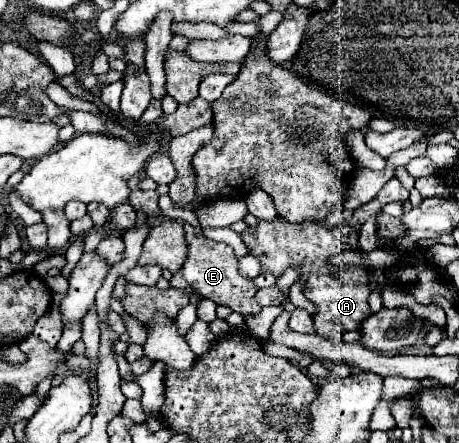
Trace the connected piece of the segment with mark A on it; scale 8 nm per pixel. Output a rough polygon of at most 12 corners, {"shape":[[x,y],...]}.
{"shape":[[281,216],[245,228],[261,272],[299,266],[315,330],[341,344],[373,314],[365,282],[325,256],[359,250],[359,226]]}

